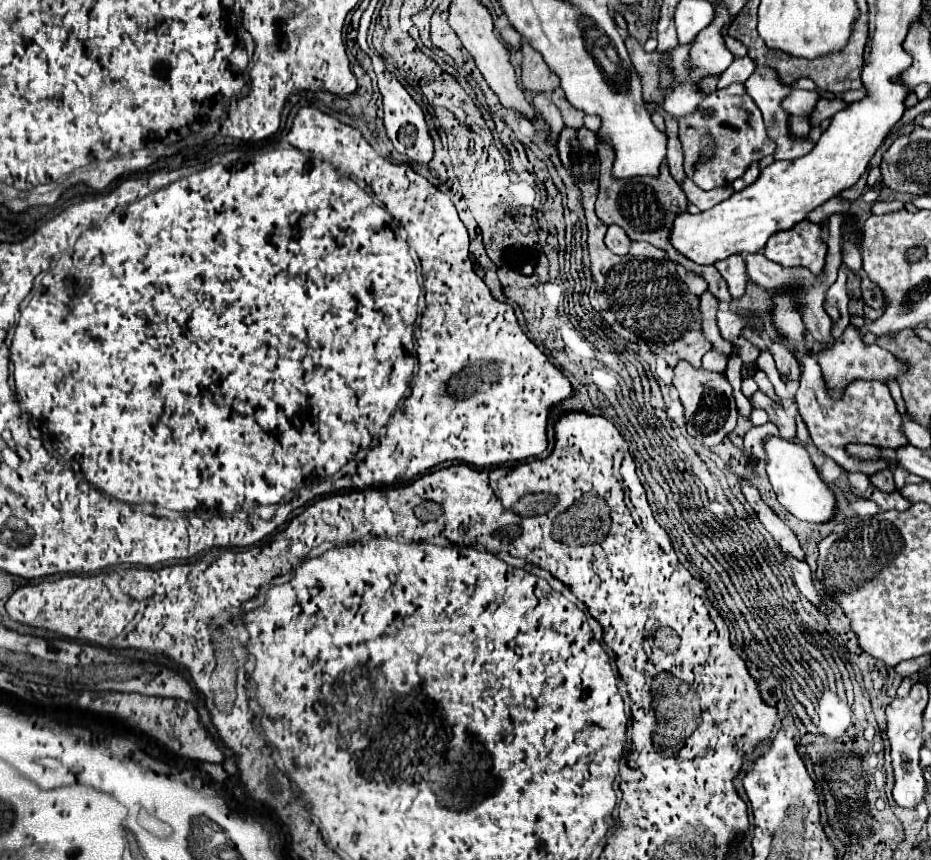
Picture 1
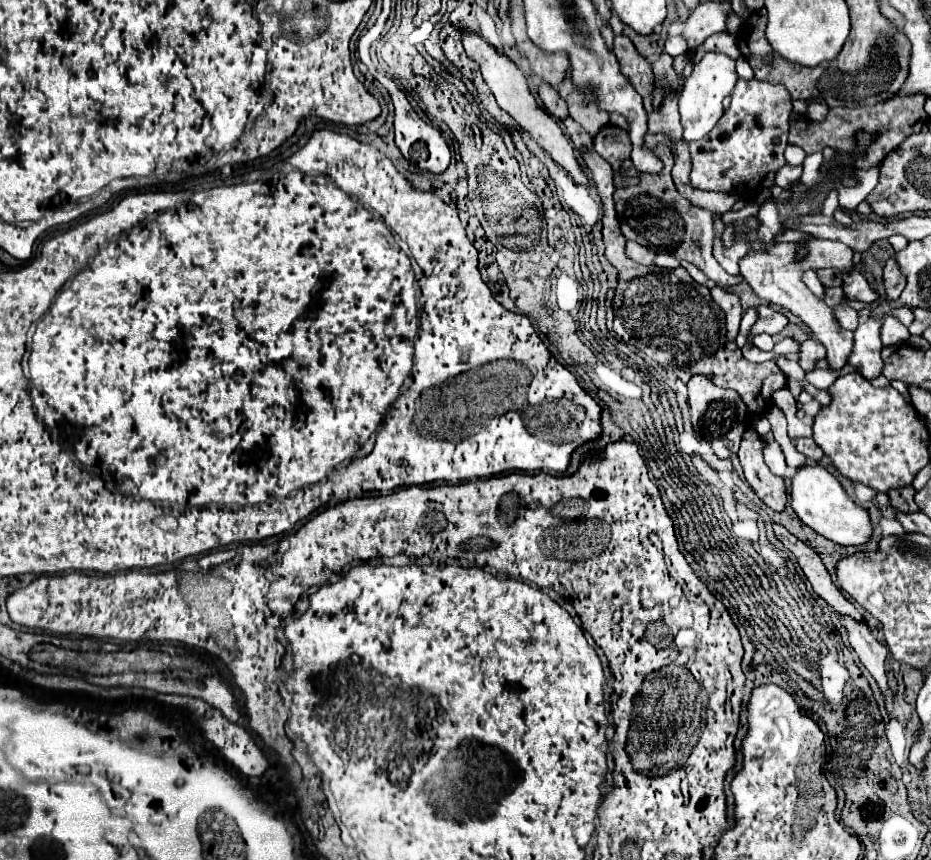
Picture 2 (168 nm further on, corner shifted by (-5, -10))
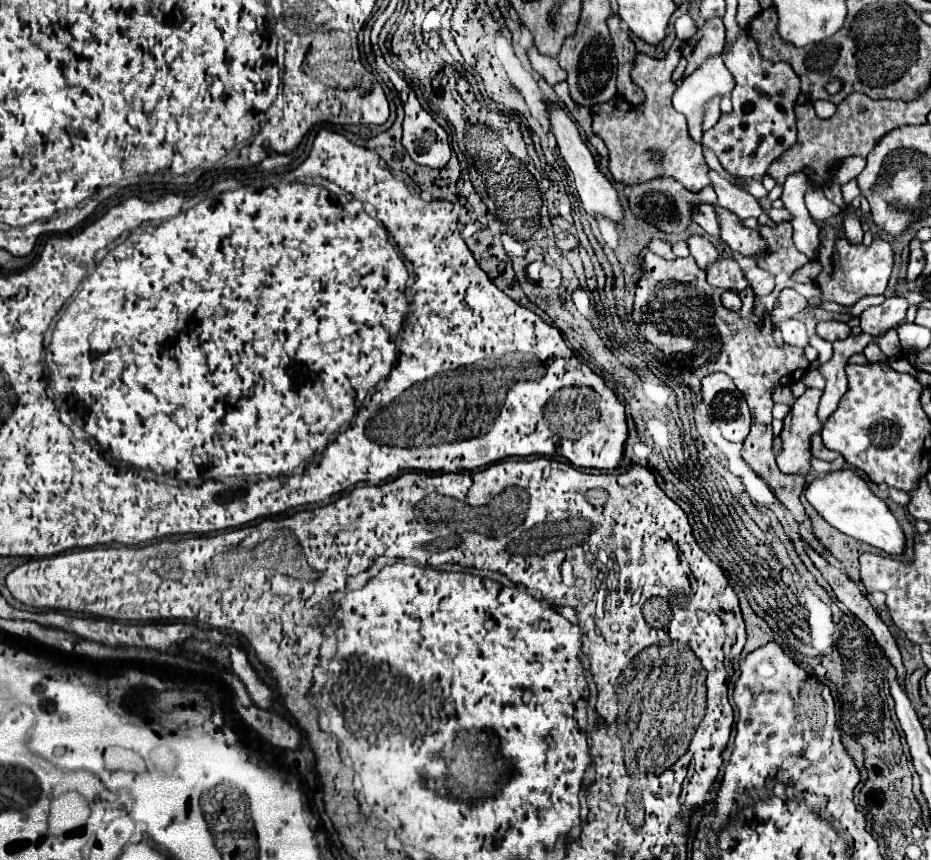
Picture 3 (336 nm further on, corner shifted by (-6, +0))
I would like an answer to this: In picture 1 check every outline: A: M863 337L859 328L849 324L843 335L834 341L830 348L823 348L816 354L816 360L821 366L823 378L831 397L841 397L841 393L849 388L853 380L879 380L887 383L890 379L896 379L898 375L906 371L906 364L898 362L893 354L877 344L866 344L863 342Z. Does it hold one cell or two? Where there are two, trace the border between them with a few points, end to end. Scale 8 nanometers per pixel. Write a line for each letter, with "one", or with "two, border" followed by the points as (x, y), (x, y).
A: one

